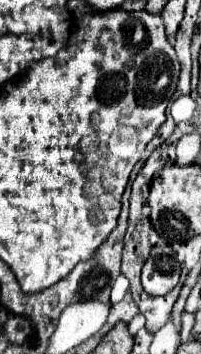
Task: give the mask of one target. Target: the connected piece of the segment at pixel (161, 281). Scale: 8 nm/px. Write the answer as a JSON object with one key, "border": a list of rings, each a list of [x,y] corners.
{"border":[[[155,245],[143,265],[141,283],[149,295],[167,295],[179,283],[179,275],[181,265],[171,245]]]}

